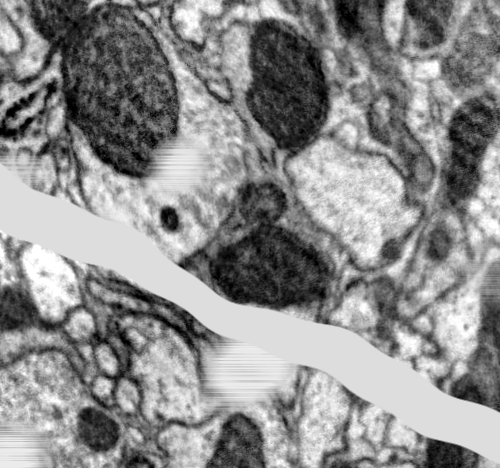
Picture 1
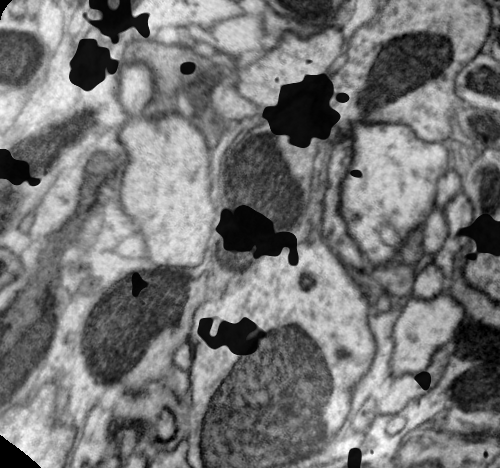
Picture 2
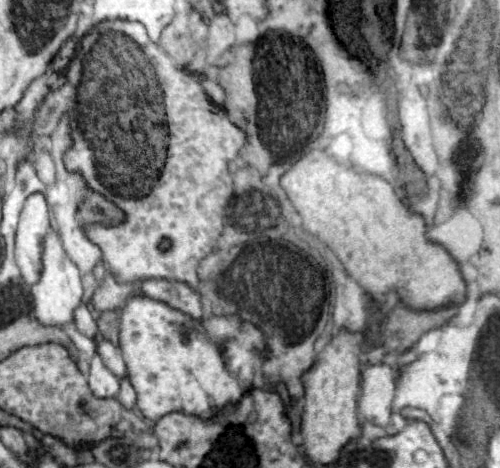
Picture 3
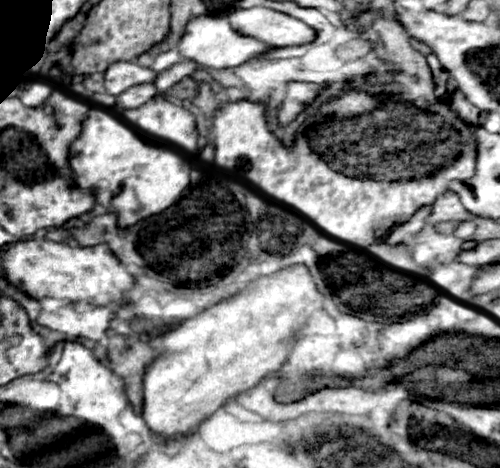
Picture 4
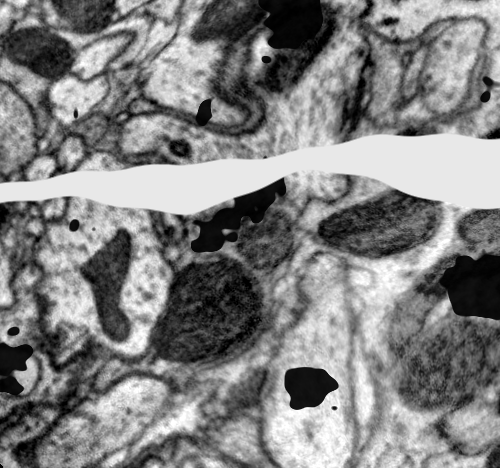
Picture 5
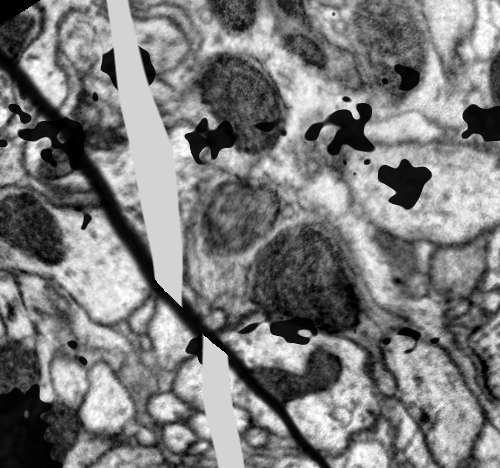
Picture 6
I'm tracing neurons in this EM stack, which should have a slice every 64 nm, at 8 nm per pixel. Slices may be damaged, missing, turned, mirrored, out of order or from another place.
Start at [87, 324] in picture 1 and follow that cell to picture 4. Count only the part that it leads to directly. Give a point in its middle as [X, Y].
[166, 80]

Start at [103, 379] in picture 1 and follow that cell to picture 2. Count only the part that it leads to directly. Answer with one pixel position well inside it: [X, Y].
[459, 212]

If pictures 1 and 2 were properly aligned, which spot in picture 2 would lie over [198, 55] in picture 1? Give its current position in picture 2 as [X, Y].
[179, 393]

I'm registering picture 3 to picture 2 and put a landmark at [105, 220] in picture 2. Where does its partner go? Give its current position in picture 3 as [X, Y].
[377, 149]

